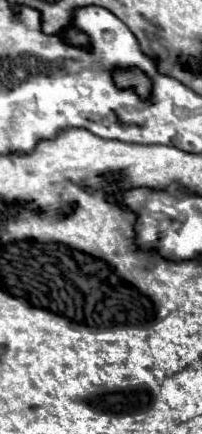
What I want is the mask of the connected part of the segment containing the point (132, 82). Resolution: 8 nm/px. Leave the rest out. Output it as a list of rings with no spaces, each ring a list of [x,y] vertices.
[[[129,68],[123,70],[123,72],[117,70],[113,78],[115,78],[117,86],[133,88],[133,90],[135,90],[139,96],[143,96],[143,98],[147,98],[147,96],[151,95],[151,78],[138,68]]]

